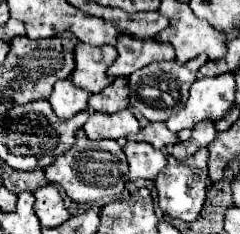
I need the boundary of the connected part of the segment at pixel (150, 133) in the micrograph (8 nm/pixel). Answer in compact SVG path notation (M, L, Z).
M148 123L146 127L142 127L136 135L130 137L132 141L144 141L150 143L156 149L162 149L166 145L174 145L178 143L178 137L174 133L168 131L166 123Z

